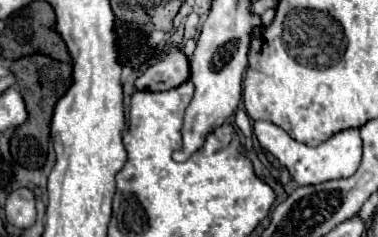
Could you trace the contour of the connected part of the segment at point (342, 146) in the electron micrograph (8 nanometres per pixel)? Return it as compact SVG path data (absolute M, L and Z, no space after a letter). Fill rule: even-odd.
M257 121L253 125L253 131L255 131L261 147L271 151L289 169L289 173L293 175L293 179L299 185L317 185L317 183L325 183L325 181L331 181L331 179L351 177L359 167L359 153L361 153L359 129L339 131L331 139L327 139L325 143L321 143L317 147L297 143L281 127L277 127L277 125L269 123L269 121Z

